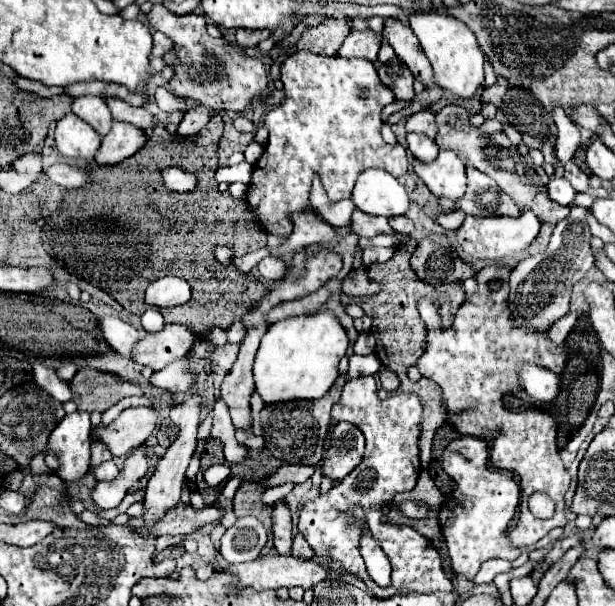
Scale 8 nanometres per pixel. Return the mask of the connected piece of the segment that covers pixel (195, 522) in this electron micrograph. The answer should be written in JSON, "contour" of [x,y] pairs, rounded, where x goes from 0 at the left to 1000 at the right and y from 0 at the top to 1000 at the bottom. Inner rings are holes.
{"contour":[[[311,833],[288,840],[285,847],[272,847],[268,853],[255,856],[249,863],[249,870],[233,873],[229,880],[249,880],[252,886],[262,883],[307,883],[314,876],[320,876],[324,870],[350,860],[356,853],[356,840],[353,837],[333,837],[330,843],[314,843]]]}

